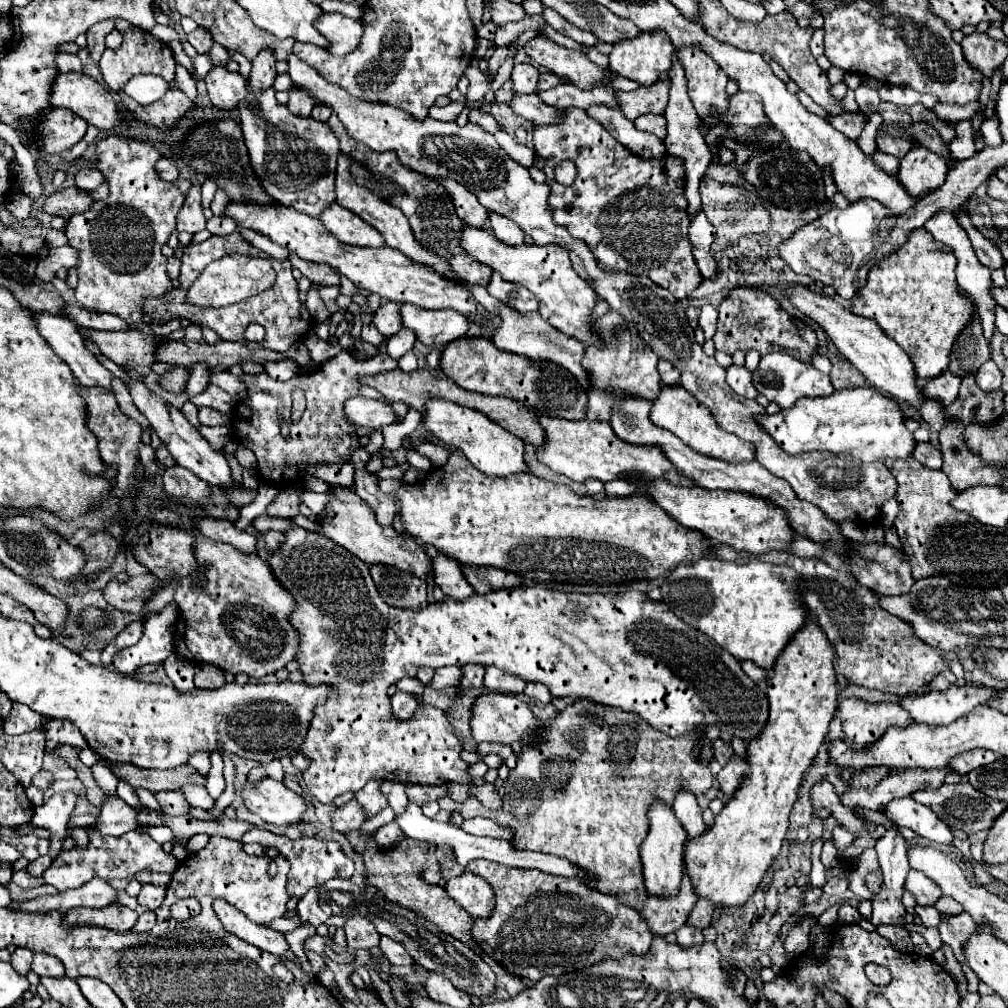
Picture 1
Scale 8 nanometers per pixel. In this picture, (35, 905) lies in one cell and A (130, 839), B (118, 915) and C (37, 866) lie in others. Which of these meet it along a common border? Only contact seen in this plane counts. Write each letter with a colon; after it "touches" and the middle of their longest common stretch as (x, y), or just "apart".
A: touches (83, 884)
B: touches (89, 907)
C: apart

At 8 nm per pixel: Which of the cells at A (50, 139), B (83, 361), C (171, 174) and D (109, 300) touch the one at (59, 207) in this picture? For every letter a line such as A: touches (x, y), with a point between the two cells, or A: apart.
A: apart
B: apart
C: apart
D: touches (82, 212)

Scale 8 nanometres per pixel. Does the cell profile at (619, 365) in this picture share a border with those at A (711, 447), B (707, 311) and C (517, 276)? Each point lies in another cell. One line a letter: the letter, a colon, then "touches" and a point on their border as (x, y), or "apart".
A: touches (658, 393)
B: apart
C: touches (598, 336)

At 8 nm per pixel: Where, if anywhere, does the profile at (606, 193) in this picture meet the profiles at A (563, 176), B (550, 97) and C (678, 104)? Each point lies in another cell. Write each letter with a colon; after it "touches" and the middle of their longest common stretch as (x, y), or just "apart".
A: touches (573, 180)
B: touches (576, 107)
C: touches (684, 180)

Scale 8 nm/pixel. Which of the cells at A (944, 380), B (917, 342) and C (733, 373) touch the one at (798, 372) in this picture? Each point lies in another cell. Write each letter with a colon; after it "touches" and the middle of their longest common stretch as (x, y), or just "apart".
A: apart
B: apart
C: touches (754, 383)

